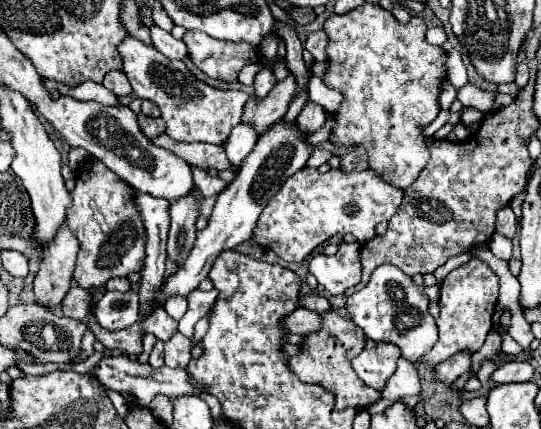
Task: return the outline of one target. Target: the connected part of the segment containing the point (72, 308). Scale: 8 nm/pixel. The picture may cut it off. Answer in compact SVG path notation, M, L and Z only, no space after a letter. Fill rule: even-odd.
M73 283L69 295L65 297L65 303L61 303L63 315L71 317L71 319L79 319L79 321L87 321L91 307L93 307L91 291L79 287L77 283Z

